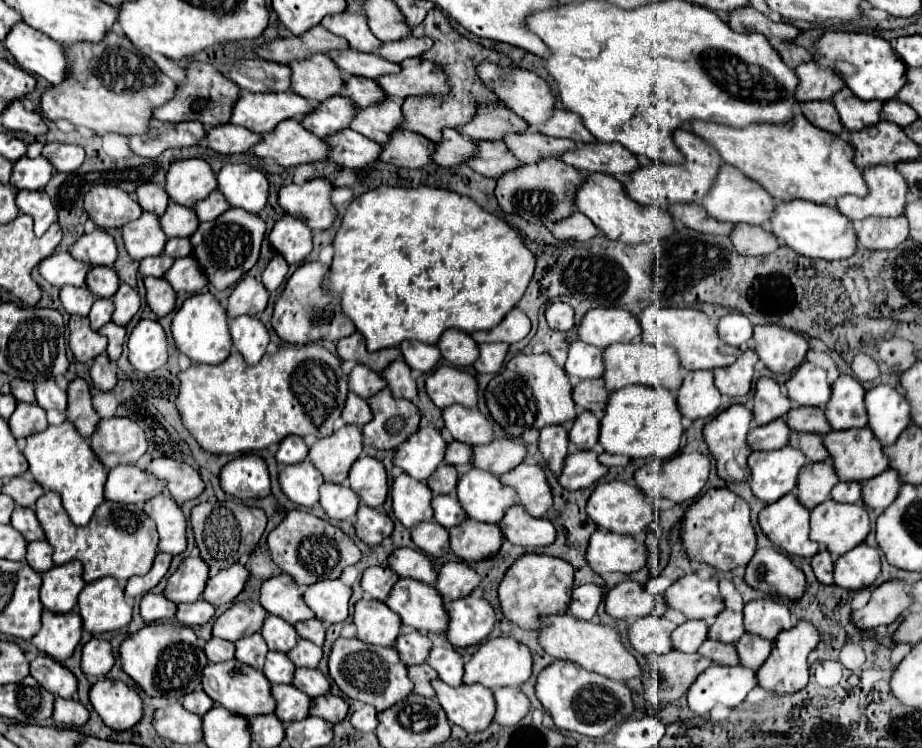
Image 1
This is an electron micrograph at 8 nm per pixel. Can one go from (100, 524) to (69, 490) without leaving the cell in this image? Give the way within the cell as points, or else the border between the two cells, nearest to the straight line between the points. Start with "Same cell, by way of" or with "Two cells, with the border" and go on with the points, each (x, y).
Two cells, with the border (46, 490), (56, 493), (61, 498), (61, 505), (64, 506), (65, 513), (68, 513), (70, 520), (79, 527), (88, 525), (96, 508), (105, 499)

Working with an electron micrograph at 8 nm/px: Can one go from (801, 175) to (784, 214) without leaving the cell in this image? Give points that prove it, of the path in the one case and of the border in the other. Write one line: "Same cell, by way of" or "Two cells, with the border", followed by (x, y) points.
Two cells, with the border (777, 201), (791, 202), (800, 199), (809, 200), (810, 202), (815, 202), (816, 204), (835, 205)

